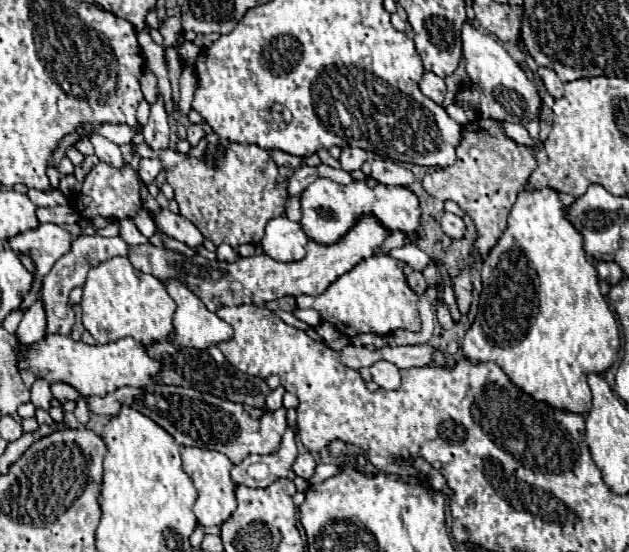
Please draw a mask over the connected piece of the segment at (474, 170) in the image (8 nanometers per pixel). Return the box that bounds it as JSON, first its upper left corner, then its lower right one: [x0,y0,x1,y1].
[422,118,536,262]

